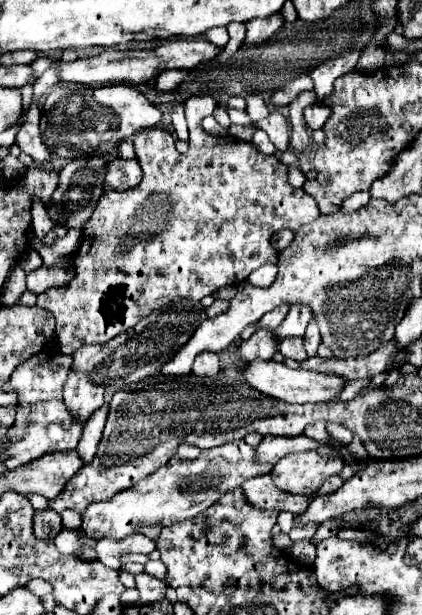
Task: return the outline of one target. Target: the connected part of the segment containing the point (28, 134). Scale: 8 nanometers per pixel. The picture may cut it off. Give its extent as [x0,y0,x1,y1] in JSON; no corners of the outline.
[17,104,51,164]

